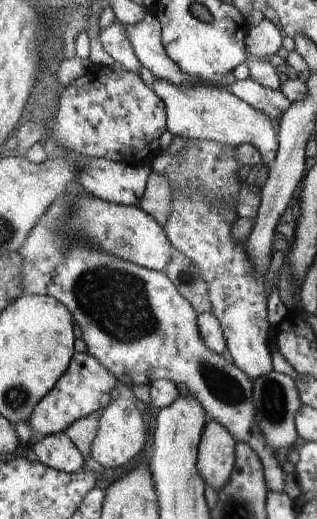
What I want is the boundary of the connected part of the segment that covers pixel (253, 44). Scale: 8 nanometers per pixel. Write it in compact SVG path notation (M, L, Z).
M264 18L259 25L249 29L246 35L248 57L269 61L281 49L283 32L273 22Z

